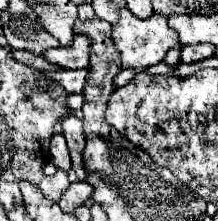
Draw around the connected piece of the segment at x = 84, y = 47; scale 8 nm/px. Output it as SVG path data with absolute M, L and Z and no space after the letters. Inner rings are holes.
M75 34L71 48L51 48L43 56L61 68L87 68L93 40L87 34Z

